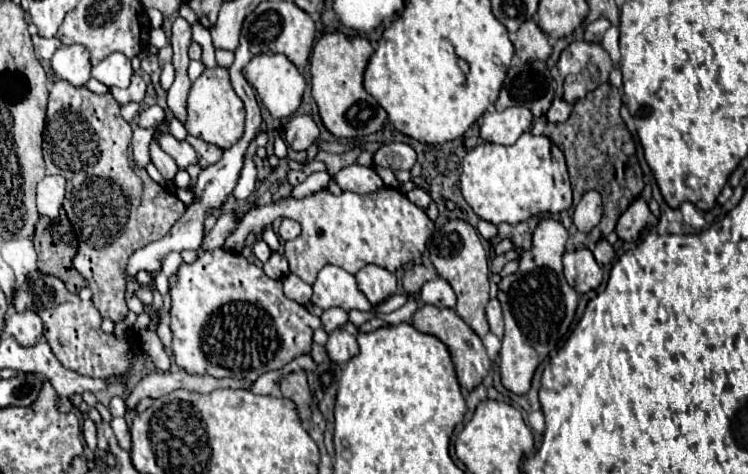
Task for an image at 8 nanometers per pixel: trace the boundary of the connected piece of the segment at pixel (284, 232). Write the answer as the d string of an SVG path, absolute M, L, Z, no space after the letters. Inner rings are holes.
M285 218L279 226L279 236L283 240L293 240L293 238L299 236L299 232L301 232L301 226L295 220L289 220L289 218Z

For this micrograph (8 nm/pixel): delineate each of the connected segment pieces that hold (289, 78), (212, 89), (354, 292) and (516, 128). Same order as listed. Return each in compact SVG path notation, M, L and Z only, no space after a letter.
M259 54L259 56L255 56L245 68L245 78L255 88L263 106L271 112L273 118L281 120L281 118L289 118L291 114L297 112L301 98L303 98L303 92L305 92L305 80L303 80L301 72L297 70L297 66L285 54Z
M207 68L189 88L187 96L187 120L185 128L191 136L201 138L209 144L215 144L223 150L231 148L239 142L239 136L243 136L243 102L235 94L229 82L229 70L227 68Z
M327 264L325 268L321 268L313 284L311 302L323 310L329 310L333 306L339 306L343 310L353 310L353 308L365 310L365 312L373 310L371 302L359 290L355 278L343 268L333 264Z
M513 106L503 112L485 112L479 136L485 142L511 146L517 138L531 128L533 114L525 106Z

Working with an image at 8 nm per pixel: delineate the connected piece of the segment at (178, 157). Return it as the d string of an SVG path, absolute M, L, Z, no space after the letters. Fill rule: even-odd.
M155 130L153 138L163 148L163 152L167 152L177 162L179 168L187 168L189 164L197 162L197 154L195 154L195 150L191 150L189 142L177 140L169 132L159 132L159 130Z

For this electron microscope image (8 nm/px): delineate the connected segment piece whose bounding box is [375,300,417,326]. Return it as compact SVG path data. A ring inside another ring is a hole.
M407 300L405 306L401 306L399 310L395 310L395 312L389 314L376 312L375 316L395 326L395 324L401 324L401 322L409 322L413 318L415 310L417 310L417 302L415 300Z

